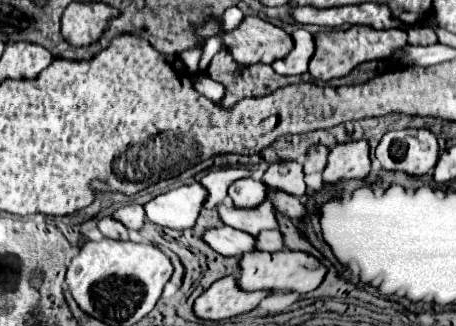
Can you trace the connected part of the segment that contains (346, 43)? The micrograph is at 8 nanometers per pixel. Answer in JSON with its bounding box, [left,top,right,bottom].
[308,26,408,80]

